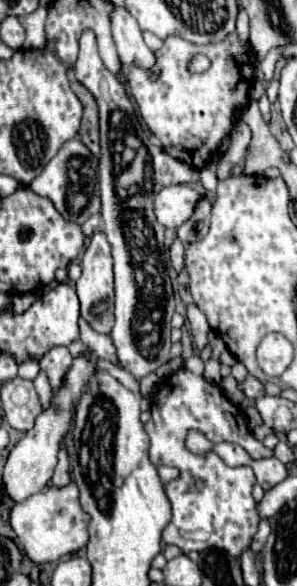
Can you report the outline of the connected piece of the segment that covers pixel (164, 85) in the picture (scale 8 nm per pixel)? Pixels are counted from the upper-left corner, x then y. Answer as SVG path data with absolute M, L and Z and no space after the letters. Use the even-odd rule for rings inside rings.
M232 33L226 37L226 41L208 45L194 45L180 37L168 37L164 47L156 51L156 57L158 61L152 71L160 71L160 79L150 81L150 71L130 67L130 93L136 99L148 129L162 141L164 151L190 167L200 169L210 159L208 155L218 149L220 139L230 135L234 115L238 115L248 103L248 89L254 79L254 55L248 53L238 41L236 33ZM196 53L210 57L212 67L206 73L188 73L188 61Z

